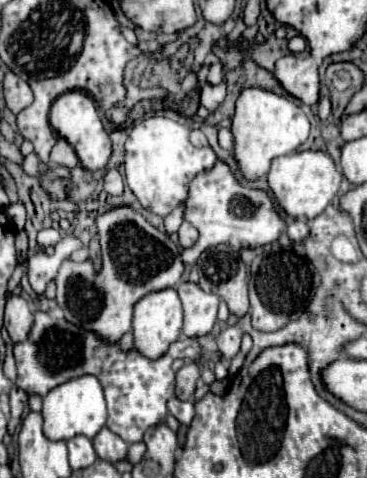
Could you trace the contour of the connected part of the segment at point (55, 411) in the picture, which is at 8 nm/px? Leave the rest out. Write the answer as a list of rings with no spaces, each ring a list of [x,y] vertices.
[[[85,374],[81,378],[71,378],[69,382],[63,382],[61,386],[55,386],[53,390],[49,390],[47,396],[43,396],[41,414],[43,414],[43,420],[45,420],[43,434],[49,440],[69,440],[77,434],[93,438],[107,422],[103,386],[91,374]]]

